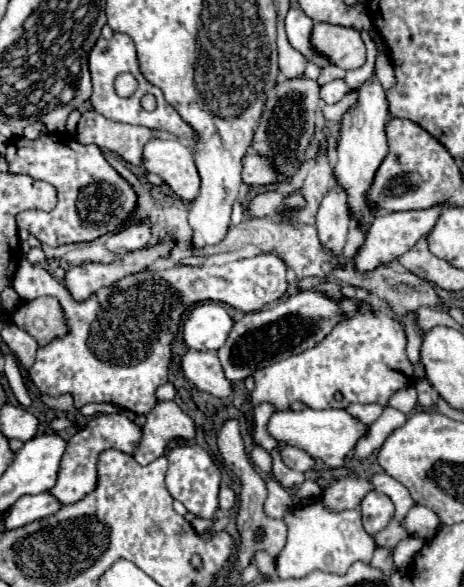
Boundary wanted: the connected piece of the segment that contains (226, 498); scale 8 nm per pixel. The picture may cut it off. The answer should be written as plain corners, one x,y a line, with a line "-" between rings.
220,486
220,494
218,494
218,500
220,500
220,508
222,510
230,510
234,506
234,492
228,488
228,486

